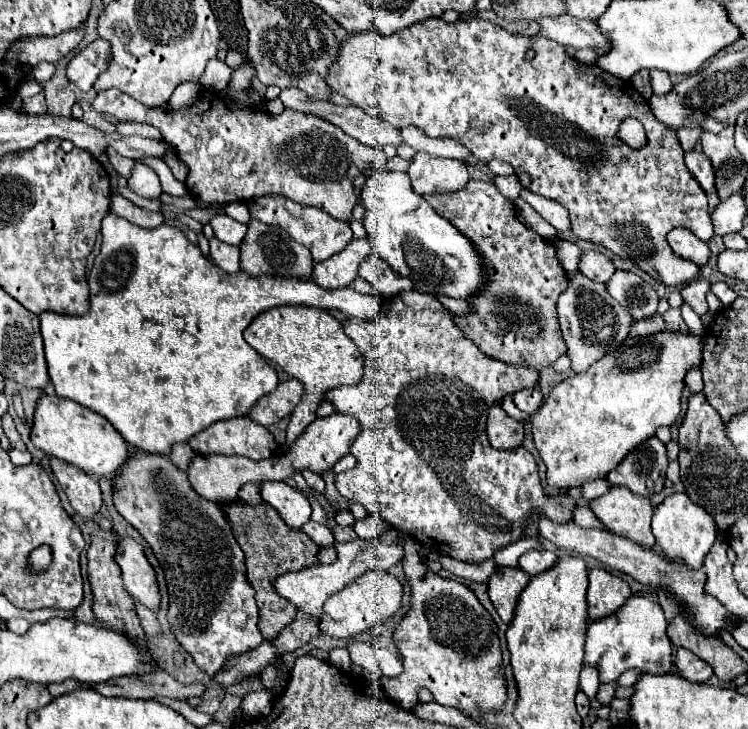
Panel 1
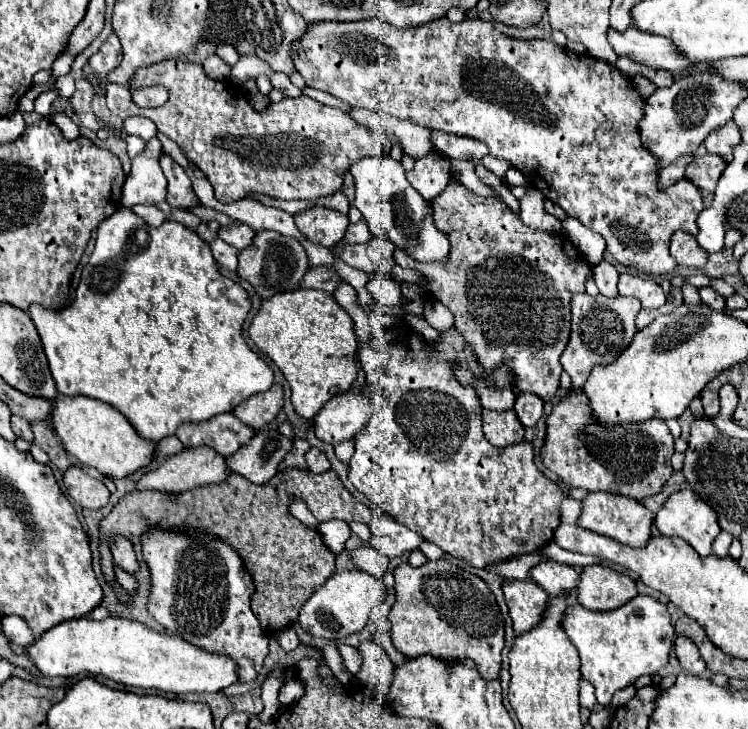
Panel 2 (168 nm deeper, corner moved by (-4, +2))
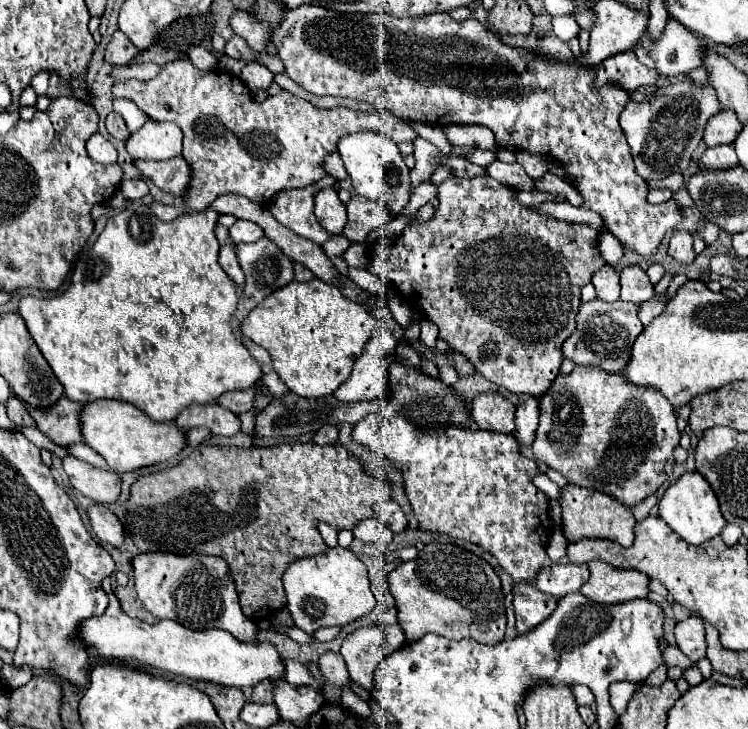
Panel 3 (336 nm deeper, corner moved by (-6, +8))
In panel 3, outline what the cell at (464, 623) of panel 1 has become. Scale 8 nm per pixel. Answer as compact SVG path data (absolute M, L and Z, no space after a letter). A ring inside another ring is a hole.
M434 538L414 560L398 564L390 572L388 584L408 642L430 632L450 640L474 638L482 644L496 644L504 638L506 612L498 574L486 560L454 542Z

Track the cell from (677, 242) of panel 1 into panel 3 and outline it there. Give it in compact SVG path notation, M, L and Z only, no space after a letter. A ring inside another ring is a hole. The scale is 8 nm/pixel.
M676 232L668 242L668 254L684 264L694 262L696 254L692 250L692 236L688 232Z

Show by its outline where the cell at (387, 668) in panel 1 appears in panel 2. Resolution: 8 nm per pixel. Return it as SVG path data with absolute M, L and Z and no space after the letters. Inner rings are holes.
M372 640L372 642L360 644L358 650L362 654L364 664L362 664L362 670L356 674L357 681L364 689L368 690L372 685L376 686L380 692L388 692L396 666L392 664L392 660L384 652L384 648Z

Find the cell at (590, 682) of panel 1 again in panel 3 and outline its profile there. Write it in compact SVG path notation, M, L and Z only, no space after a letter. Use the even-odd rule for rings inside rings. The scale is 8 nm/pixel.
M582 684L572 686L572 694L574 694L578 706L590 706L590 704L594 704L594 694L590 692L590 688L586 688Z

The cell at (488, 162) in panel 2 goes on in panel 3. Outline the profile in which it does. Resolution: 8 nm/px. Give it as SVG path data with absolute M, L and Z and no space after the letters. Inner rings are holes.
M472 150L470 154L462 154L468 162L472 162L472 164L478 164L478 166L486 166L486 164L490 164L492 160L496 160L494 158L494 150Z

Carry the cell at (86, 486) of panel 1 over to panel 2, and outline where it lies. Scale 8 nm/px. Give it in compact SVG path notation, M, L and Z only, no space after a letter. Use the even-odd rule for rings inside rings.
M70 466L64 472L64 486L70 494L70 498L80 506L88 510L100 510L106 506L110 492L104 486L104 482L92 478L88 472L84 472L78 466Z

